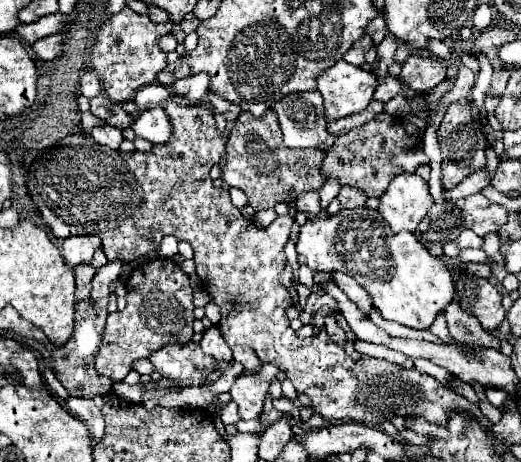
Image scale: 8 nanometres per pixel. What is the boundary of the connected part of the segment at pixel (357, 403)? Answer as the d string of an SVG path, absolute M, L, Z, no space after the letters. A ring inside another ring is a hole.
M167 99L167 101L163 103L163 109L165 109L165 113L169 115L169 121L173 123L173 135L169 137L169 143L153 145L153 149L151 149L149 153L139 153L139 151L133 151L133 153L113 151L113 149L109 149L109 147L101 147L99 143L93 143L95 139L93 139L91 135L87 135L87 133L83 133L83 131L77 131L77 133L71 133L71 135L63 137L59 145L55 145L55 147L51 147L49 151L41 153L41 155L31 163L29 173L27 173L27 189L29 189L29 195L31 195L33 203L35 203L37 209L39 209L39 215L41 215L43 223L53 231L53 235L55 235L57 239L67 239L67 237L73 237L73 235L99 235L101 241L103 241L103 253L107 255L107 259L109 259L109 261L121 259L123 263L131 263L131 261L135 261L135 259L139 259L139 257L143 257L143 255L147 255L147 253L151 253L151 251L159 249L161 239L163 239L165 235L175 235L179 241L185 239L185 241L191 243L191 247L193 247L193 251L195 251L193 261L195 261L195 265L197 265L197 275L199 275L199 279L201 279L203 289L211 295L211 301L217 303L219 309L221 309L221 321L219 321L217 329L219 329L221 335L225 337L227 345L229 345L229 347L233 347L233 345L249 345L249 347L255 349L255 353L257 353L257 357L261 359L261 363L273 363L273 365L277 365L281 371L285 371L285 373L287 373L287 379L293 383L293 387L295 387L297 391L309 395L309 399L313 401L315 411L317 411L319 415L323 415L325 419L329 419L329 421L359 421L359 423L363 423L363 425L377 427L377 425L385 423L387 417L391 417L391 415L395 413L395 415L401 415L401 417L419 417L419 415L421 415L421 417L425 417L425 419L431 421L431 423L443 425L443 423L447 421L447 411L459 411L459 409L461 409L461 411L467 411L469 415L477 417L477 419L481 421L481 425L487 429L489 439L495 441L495 439L491 437L491 435L493 435L493 433L491 433L491 425L489 425L487 419L483 419L479 407L473 405L473 403L469 403L465 397L455 395L453 389L441 385L441 383L435 381L433 377L421 375L417 369L401 369L401 367L397 367L397 365L393 365L393 363L379 361L379 359L373 359L373 357L361 357L361 361L353 363L351 357L349 357L337 343L333 343L325 331L321 331L317 337L299 339L299 337L295 335L295 331L289 327L289 319L287 319L287 315L285 315L285 311L287 311L287 307L289 307L291 295L289 295L289 291L279 283L279 273L285 269L285 253L283 253L283 247L285 247L285 243L287 243L287 239L289 239L289 231L291 231L293 219L291 219L289 215L277 217L267 229L259 229L253 221L245 219L245 217L241 215L241 211L231 203L229 191L213 187L213 181L211 181L211 177L209 177L209 169L211 169L215 163L219 163L221 155L225 153L227 137L221 137L221 135L219 135L219 131L217 131L217 127L215 127L215 119L213 119L213 111L211 111L211 109L207 109L207 107L203 107L203 105L183 107L183 105L177 105L173 99Z

